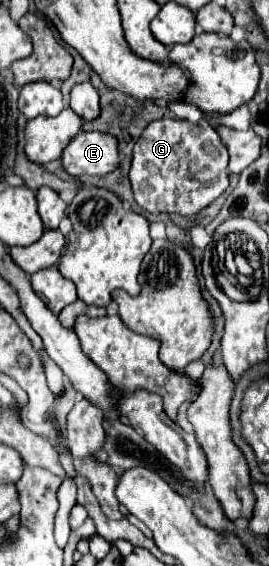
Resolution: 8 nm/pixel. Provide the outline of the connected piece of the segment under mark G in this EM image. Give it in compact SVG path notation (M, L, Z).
M159 119L145 127L141 137L133 147L133 161L129 171L129 181L133 189L133 197L139 207L149 213L177 213L177 215L197 215L201 209L211 205L219 195L229 187L229 153L221 143L215 129L205 121L185 121L185 119Z

